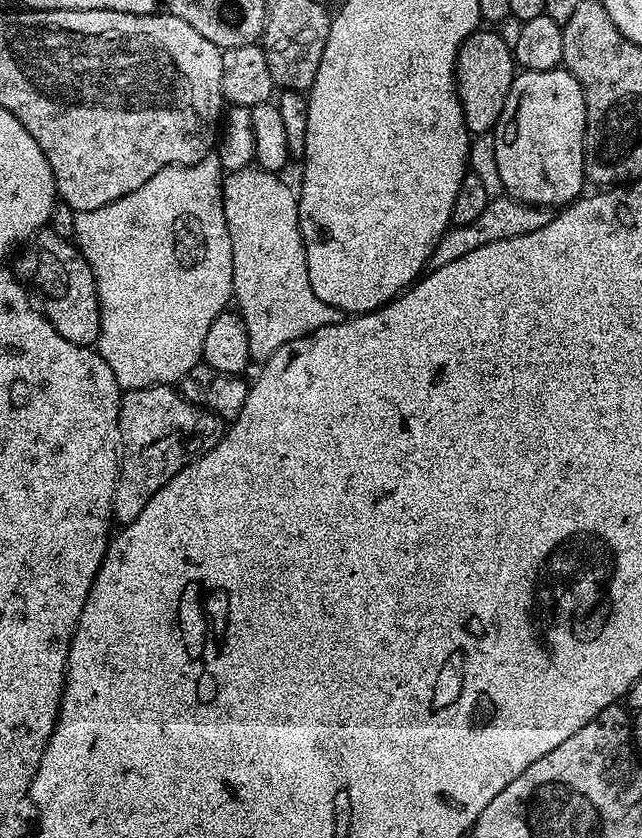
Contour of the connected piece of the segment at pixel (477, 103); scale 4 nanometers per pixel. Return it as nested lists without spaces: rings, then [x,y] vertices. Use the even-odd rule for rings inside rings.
[[[484,31],[473,32],[468,41],[461,46],[456,59],[456,92],[460,96],[464,121],[473,137],[491,133],[495,129],[498,118],[502,114],[502,106],[506,106],[506,94],[510,94],[512,79],[518,74],[518,65],[514,59],[513,49],[508,48],[506,42],[502,42],[499,31]]]

